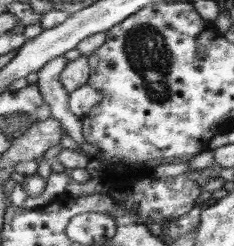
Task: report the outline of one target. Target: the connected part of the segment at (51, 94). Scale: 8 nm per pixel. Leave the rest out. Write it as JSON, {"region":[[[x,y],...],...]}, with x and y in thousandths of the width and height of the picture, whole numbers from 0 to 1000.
{"region":[[[248,228],[244,240],[171,276],[154,293],[167,309],[158,309],[150,362],[184,394],[197,439],[214,443],[214,472],[265,504],[265,520],[329,585],[355,585],[368,561],[350,541],[350,476],[299,443],[299,382],[252,333],[256,293],[291,252],[295,244],[274,228]]]}

